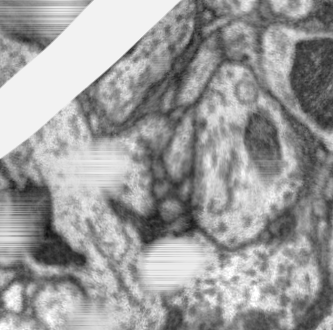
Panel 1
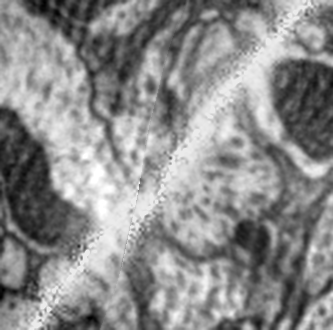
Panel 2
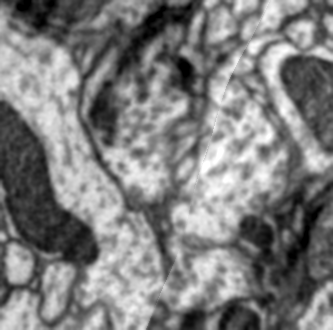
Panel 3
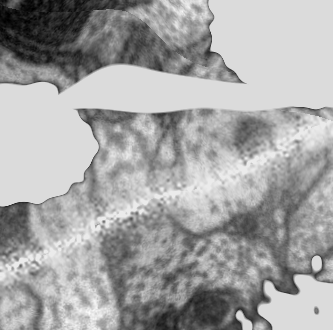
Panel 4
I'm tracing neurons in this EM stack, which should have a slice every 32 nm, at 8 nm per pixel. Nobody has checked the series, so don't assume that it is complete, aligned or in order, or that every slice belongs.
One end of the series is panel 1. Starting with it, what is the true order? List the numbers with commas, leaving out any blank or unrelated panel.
1, 4, 2, 3

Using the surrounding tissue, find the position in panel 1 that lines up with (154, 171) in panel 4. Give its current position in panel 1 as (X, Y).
(160, 180)

